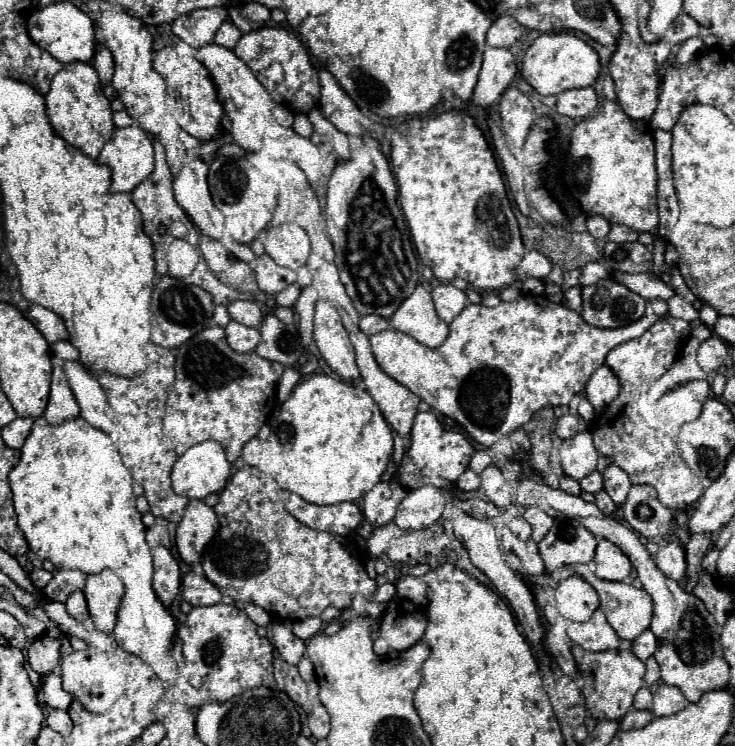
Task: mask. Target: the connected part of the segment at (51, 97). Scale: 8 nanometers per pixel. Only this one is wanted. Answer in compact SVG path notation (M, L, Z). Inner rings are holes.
M68 64L54 78L50 92L44 96L46 114L50 118L50 126L56 136L60 136L66 144L82 150L90 158L98 158L104 144L112 138L112 112L110 100L100 90L100 78L90 64Z

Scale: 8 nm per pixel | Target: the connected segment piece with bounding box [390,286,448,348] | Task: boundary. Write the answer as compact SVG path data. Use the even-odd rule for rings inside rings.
M416 286L398 306L396 314L390 318L390 326L430 348L440 346L448 336L448 324L438 318L432 296L424 286Z

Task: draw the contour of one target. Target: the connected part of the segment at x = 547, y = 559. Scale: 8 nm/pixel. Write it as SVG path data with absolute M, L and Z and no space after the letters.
M556 518L546 536L538 542L544 556L544 576L552 576L570 564L588 564L594 556L596 536L576 520Z

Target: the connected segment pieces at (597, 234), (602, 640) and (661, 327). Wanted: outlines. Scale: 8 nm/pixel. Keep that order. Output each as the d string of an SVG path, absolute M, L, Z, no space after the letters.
M590 216L586 220L586 226L588 226L588 232L596 238L596 240L604 240L610 232L610 222L604 220L602 216Z
M596 610L592 618L584 624L570 624L568 636L582 648L594 650L594 652L618 648L618 636L600 610Z
M662 318L640 338L612 348L606 356L606 366L620 380L620 394L592 420L589 427L598 454L610 458L614 466L622 468L630 476L632 484L652 486L658 500L674 512L690 508L704 492L700 480L680 456L679 434L684 424L676 424L668 418L666 410L660 406L662 396L656 398L652 388L656 380L676 362L680 342L682 332L676 332L672 324Z

